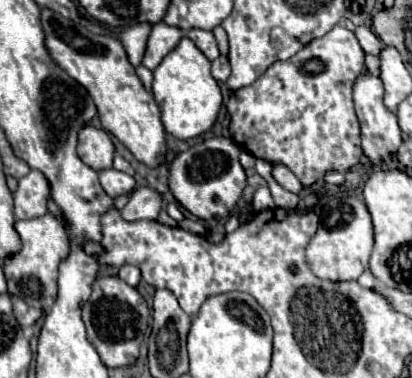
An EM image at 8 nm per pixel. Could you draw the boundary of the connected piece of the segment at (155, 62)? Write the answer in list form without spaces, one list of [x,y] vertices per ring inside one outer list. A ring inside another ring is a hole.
[[[157,22],[147,40],[147,50],[145,50],[141,64],[149,70],[155,70],[159,66],[159,62],[163,60],[163,56],[175,48],[175,44],[179,42],[181,36],[183,36],[183,32],[179,28],[167,26],[165,22]]]

